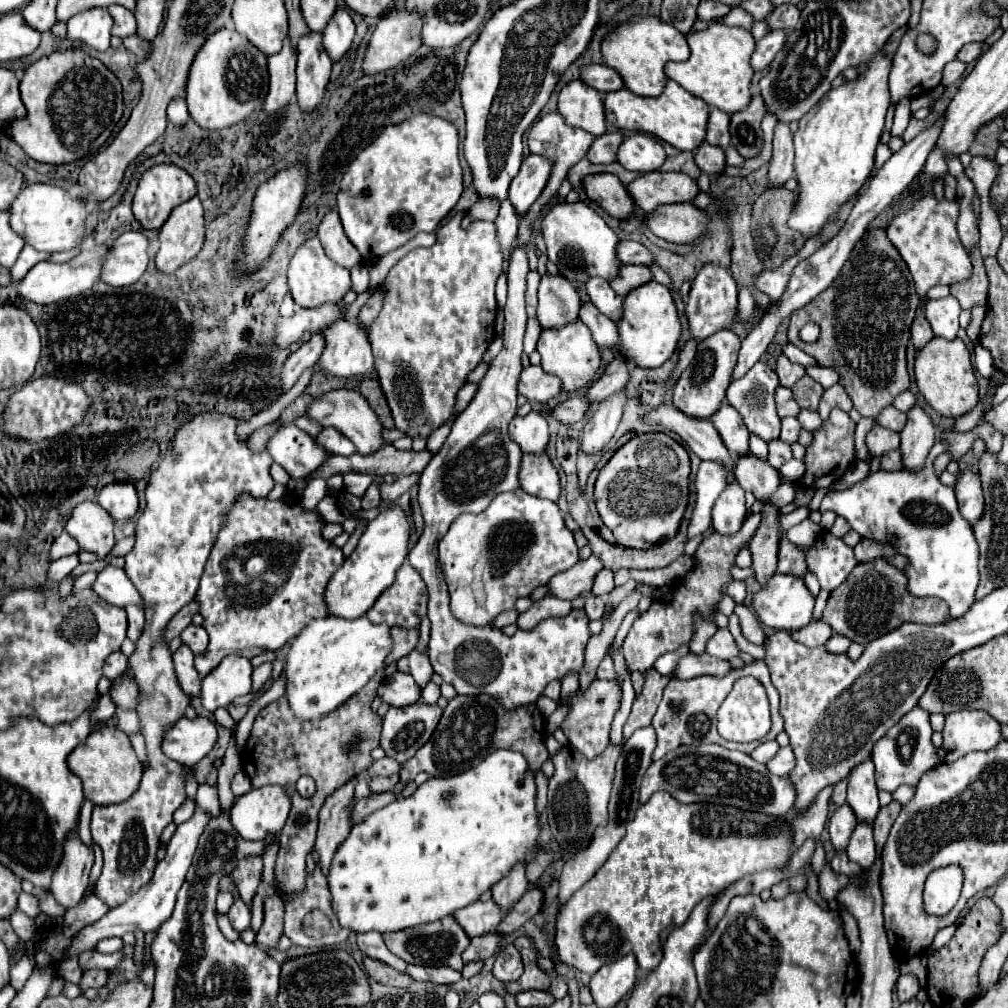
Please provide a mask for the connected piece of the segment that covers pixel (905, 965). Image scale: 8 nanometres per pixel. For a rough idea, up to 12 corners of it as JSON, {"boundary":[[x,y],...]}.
{"boundary":[[920,954],[900,964],[900,974],[920,978],[927,986],[927,957]]}

